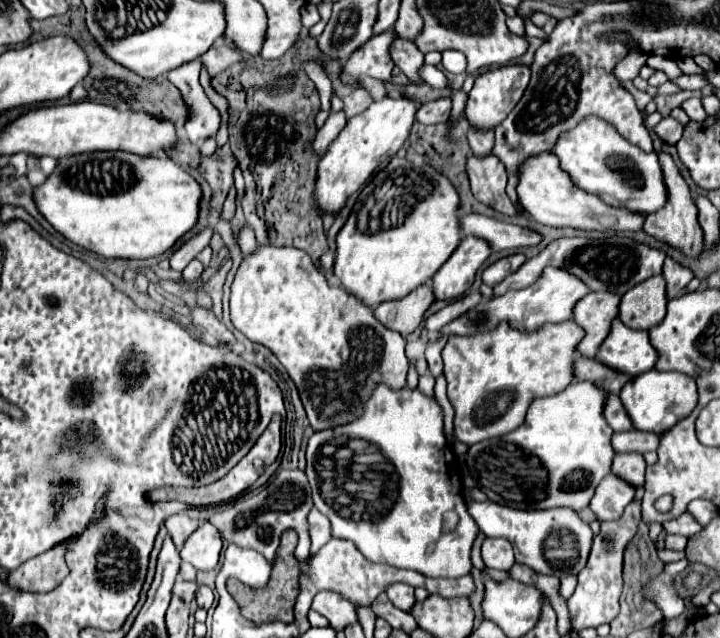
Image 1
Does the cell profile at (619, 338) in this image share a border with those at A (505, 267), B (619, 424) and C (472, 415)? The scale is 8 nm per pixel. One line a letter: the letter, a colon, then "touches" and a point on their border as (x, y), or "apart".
A: apart
B: apart
C: apart

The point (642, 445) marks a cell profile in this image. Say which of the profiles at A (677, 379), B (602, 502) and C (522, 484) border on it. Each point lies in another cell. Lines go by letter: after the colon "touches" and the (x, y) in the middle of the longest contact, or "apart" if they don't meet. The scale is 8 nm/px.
A: touches (646, 431)
B: apart
C: touches (611, 444)

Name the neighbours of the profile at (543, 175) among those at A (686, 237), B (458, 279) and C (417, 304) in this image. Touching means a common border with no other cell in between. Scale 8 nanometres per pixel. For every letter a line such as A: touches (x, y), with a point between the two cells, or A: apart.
A: touches (645, 221)
B: apart
C: apart

